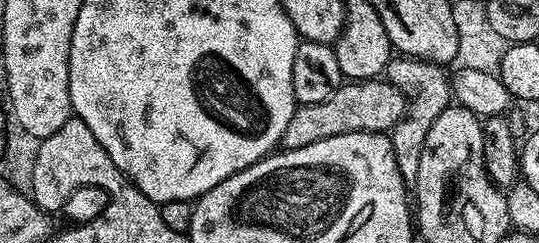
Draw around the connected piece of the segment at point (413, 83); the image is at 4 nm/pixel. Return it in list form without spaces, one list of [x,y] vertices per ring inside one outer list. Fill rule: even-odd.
[[[407,56],[393,57],[388,63],[387,81],[402,88],[407,99],[404,117],[397,120],[390,131],[390,137],[394,160],[398,160],[398,172],[402,172],[405,182],[409,184],[415,183],[418,176],[418,164],[422,164],[422,148],[426,144],[426,132],[430,132],[430,124],[434,124],[434,120],[442,116],[442,112],[446,112],[446,108],[454,102],[450,74],[444,70],[447,69],[443,65]]]

